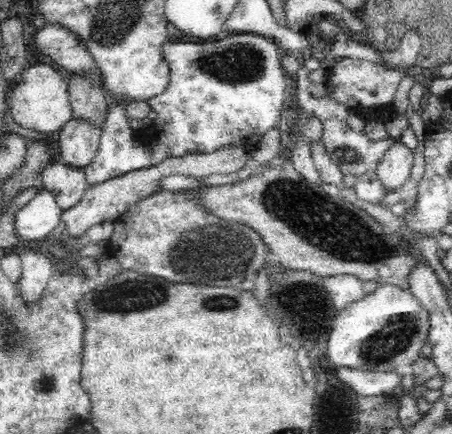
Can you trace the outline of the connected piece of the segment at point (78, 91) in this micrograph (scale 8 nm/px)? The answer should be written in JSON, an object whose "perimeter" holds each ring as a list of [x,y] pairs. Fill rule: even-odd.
{"perimeter":[[[73,71],[69,73],[67,87],[72,118],[88,121],[101,128],[106,120],[108,104],[104,92],[91,86],[90,80],[83,79],[83,76],[78,76]]]}

